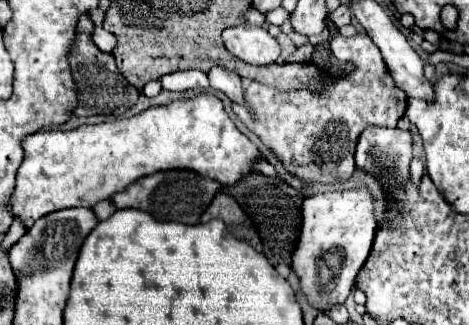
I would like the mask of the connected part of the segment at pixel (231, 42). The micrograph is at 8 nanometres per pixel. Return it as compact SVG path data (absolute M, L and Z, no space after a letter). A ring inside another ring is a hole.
M234 26L222 32L222 40L228 52L232 52L242 62L254 64L254 66L266 66L274 64L280 56L278 42L268 34L266 28L256 30L258 26ZM254 28L254 30L250 30Z

